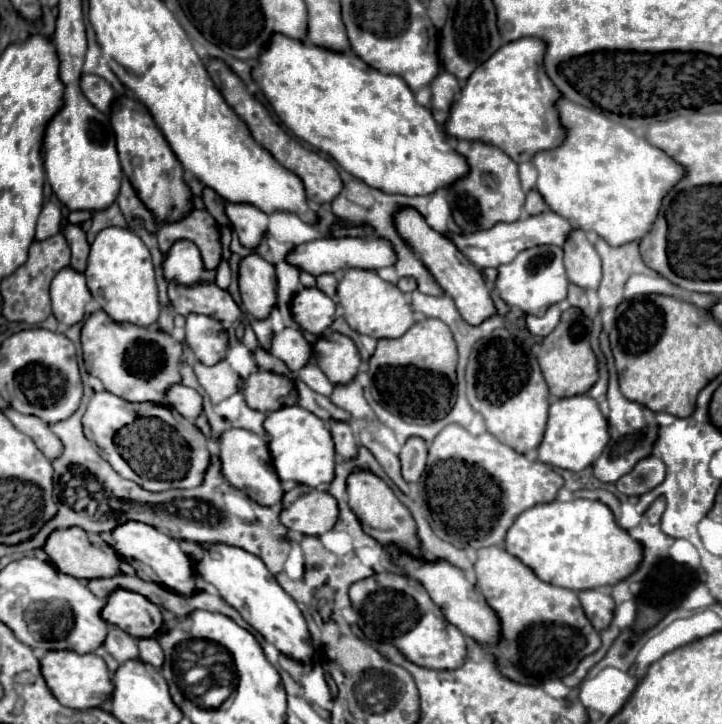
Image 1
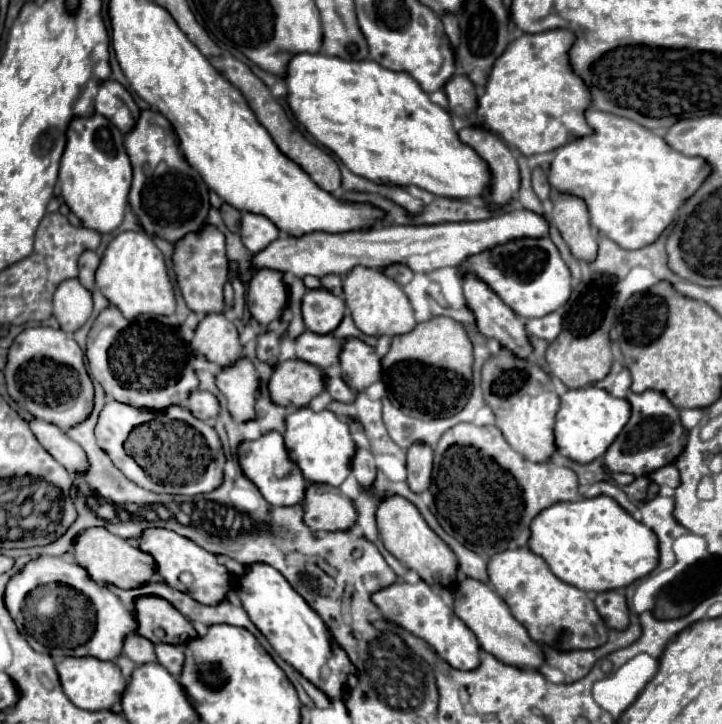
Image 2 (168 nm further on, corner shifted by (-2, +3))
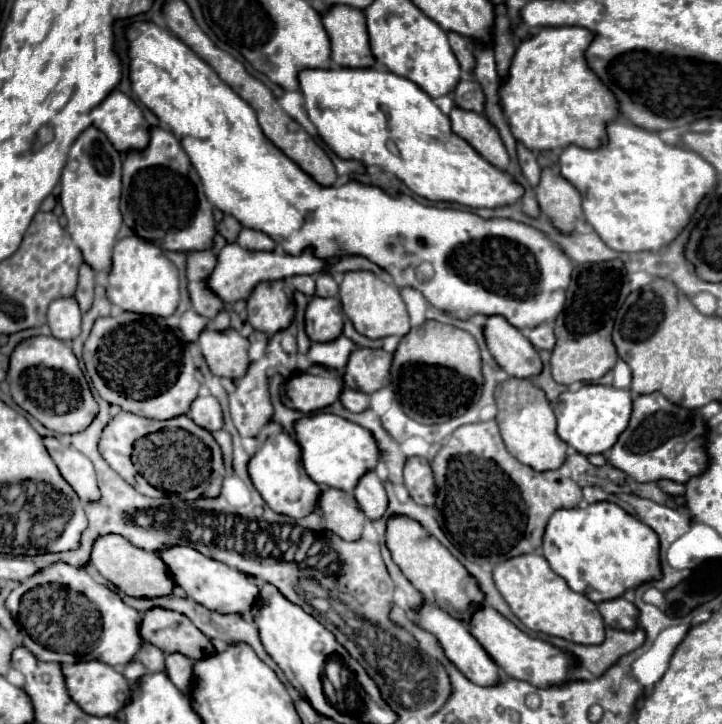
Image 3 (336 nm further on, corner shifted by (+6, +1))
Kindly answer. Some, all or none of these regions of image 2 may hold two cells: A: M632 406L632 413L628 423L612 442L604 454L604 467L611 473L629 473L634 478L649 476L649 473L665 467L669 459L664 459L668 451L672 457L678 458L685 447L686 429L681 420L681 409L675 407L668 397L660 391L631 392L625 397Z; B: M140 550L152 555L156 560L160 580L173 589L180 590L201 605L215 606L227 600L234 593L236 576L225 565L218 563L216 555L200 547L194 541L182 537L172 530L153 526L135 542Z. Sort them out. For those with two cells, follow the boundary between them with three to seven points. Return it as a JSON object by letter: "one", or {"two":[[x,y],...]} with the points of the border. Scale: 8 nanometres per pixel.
{"A":"one","B":"one"}

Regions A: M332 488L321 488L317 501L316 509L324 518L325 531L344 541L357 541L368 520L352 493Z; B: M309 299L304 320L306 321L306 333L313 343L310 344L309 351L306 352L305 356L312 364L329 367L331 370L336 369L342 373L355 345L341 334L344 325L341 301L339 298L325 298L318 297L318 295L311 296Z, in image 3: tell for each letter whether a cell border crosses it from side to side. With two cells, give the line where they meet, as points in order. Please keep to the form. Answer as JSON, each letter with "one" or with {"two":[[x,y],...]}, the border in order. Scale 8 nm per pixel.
{"A":"one","B":{"two":[[340,334],[332,340],[313,343]]}}

